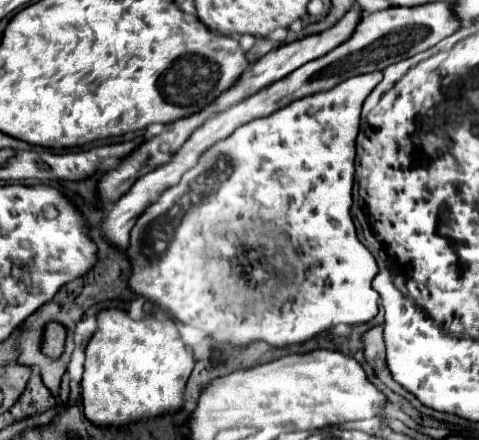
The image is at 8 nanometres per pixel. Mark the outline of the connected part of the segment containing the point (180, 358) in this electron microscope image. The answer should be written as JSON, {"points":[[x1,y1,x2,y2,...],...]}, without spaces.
{"points":[[119,308,101,310,85,356,81,396,85,416,93,424,127,424,183,406,183,388,193,370,193,354,183,344,175,320,157,320,153,314,133,320]]}

